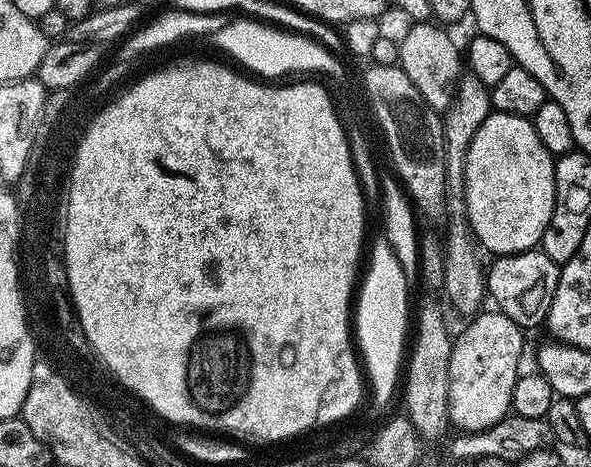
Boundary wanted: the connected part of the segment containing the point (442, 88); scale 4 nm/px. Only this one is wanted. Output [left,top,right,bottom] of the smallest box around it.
[397,21,461,112]

